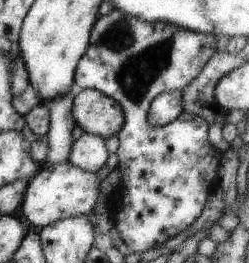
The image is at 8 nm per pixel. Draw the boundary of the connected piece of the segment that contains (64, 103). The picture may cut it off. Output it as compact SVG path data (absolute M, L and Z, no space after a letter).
M70 85L67 93L54 97L47 103L49 106L49 129L46 135L48 150L45 165L66 163L74 142L71 132L75 121L71 113L73 98L81 88Z

